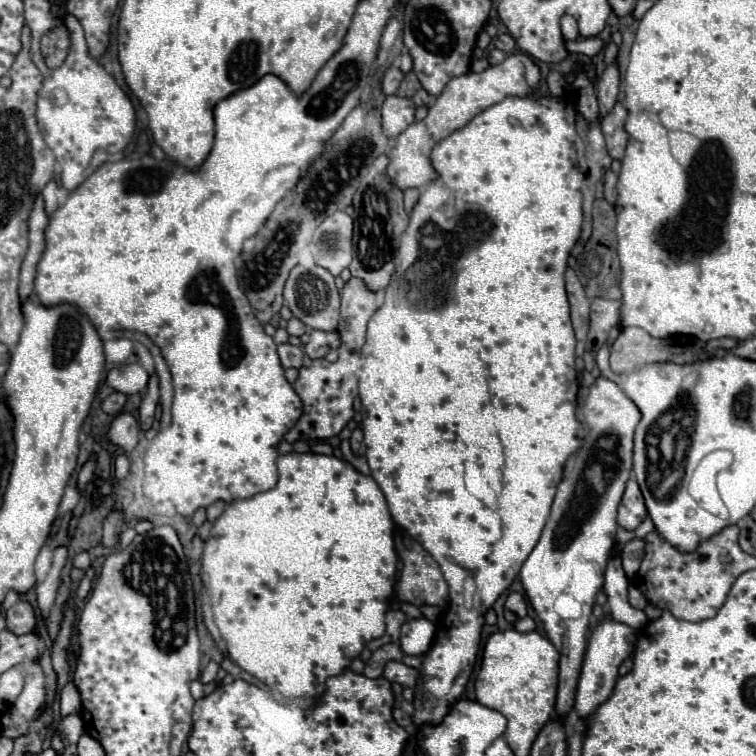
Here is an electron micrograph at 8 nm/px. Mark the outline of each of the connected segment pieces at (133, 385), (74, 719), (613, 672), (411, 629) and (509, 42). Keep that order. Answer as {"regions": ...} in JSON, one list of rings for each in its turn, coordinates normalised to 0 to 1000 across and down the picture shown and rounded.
{"regions":[[[[183,480],[148,485],[140,496],[140,509],[164,522],[185,520],[193,512],[193,507],[196,507],[196,493]]],[[[95,943],[95,946],[85,948],[85,951],[79,954],[79,967],[82,967],[82,972],[85,972],[93,983],[103,983],[106,972],[111,970],[106,946],[103,946],[103,943]]],[[[799,819],[786,829],[770,877],[762,911],[762,930],[759,930],[759,938],[770,951],[778,951],[791,938],[791,933],[796,933],[807,922],[807,914],[812,911],[812,903],[817,898],[817,882],[828,869],[836,866],[839,851],[841,851],[841,835],[825,824]]],[[[542,819],[532,827],[529,856],[537,866],[561,866],[574,848],[577,829],[566,819]]],[[[664,44],[664,46],[659,46],[653,60],[656,60],[661,67],[667,67],[667,70],[677,70],[677,67],[680,67],[680,62],[683,62],[680,52],[677,52],[672,44]]]]}

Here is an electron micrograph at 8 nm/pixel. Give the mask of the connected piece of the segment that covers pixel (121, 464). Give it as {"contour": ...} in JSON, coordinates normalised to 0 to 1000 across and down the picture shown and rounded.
{"contour":[[[156,602],[153,604],[153,626],[151,626],[151,634],[153,636],[161,636],[169,628],[169,618],[172,618],[169,604],[167,602]]]}

